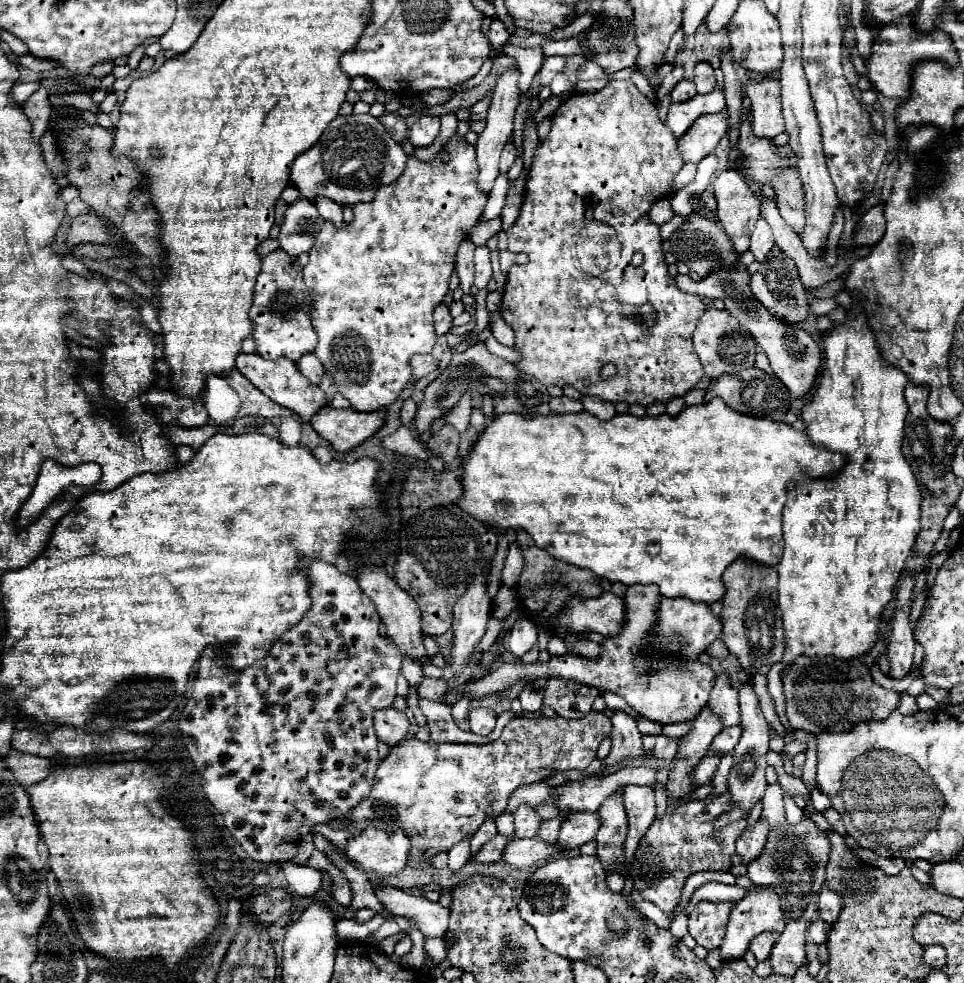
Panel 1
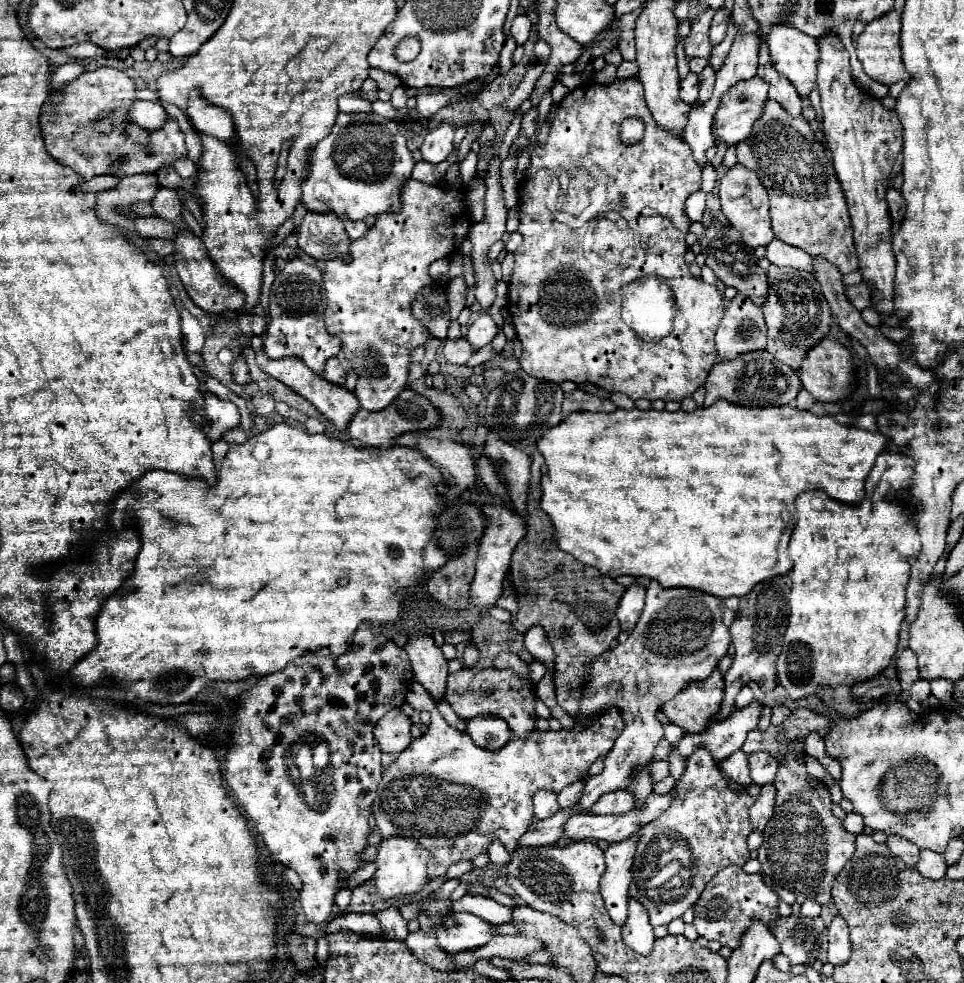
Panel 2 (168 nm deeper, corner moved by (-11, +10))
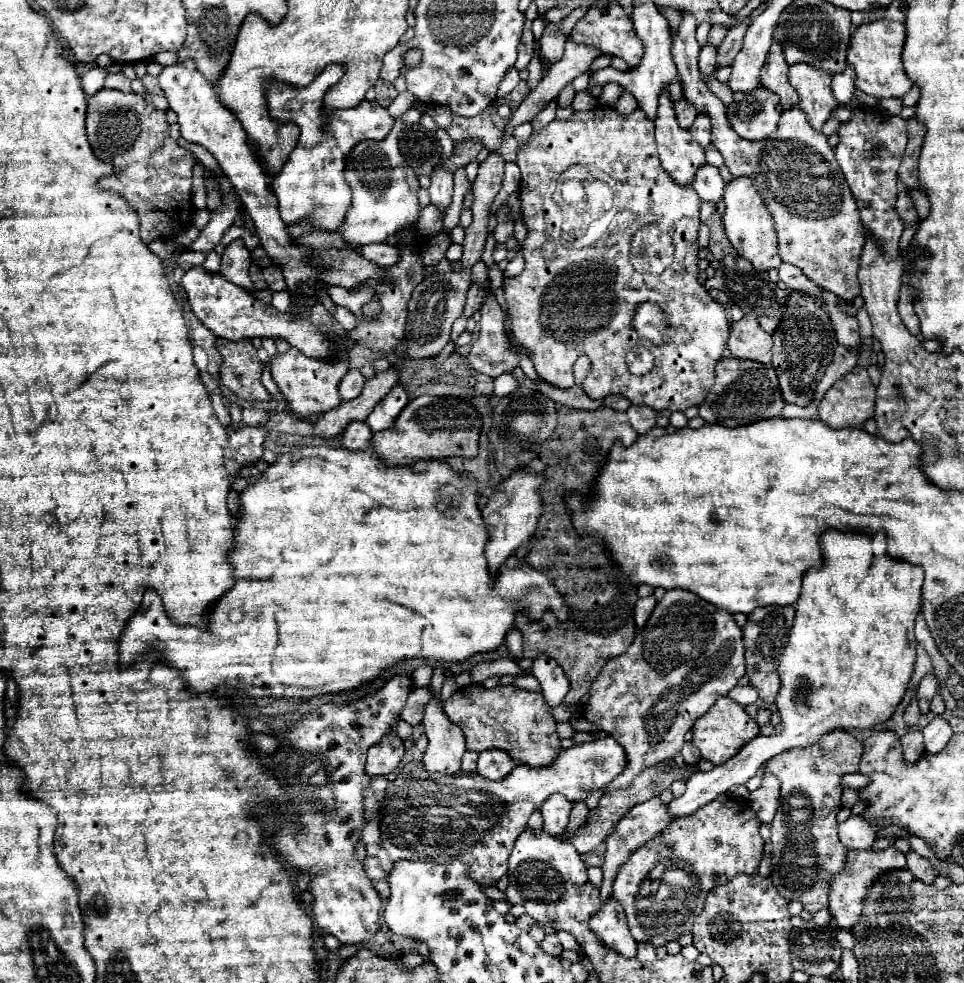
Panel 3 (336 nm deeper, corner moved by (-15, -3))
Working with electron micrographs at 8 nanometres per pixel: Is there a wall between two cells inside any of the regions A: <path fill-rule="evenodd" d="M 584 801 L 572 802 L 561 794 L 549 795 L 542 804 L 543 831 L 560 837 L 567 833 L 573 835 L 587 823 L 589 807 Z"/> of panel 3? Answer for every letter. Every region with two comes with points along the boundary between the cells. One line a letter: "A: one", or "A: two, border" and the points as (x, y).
A: two, border (573, 802), (564, 829), (565, 832)

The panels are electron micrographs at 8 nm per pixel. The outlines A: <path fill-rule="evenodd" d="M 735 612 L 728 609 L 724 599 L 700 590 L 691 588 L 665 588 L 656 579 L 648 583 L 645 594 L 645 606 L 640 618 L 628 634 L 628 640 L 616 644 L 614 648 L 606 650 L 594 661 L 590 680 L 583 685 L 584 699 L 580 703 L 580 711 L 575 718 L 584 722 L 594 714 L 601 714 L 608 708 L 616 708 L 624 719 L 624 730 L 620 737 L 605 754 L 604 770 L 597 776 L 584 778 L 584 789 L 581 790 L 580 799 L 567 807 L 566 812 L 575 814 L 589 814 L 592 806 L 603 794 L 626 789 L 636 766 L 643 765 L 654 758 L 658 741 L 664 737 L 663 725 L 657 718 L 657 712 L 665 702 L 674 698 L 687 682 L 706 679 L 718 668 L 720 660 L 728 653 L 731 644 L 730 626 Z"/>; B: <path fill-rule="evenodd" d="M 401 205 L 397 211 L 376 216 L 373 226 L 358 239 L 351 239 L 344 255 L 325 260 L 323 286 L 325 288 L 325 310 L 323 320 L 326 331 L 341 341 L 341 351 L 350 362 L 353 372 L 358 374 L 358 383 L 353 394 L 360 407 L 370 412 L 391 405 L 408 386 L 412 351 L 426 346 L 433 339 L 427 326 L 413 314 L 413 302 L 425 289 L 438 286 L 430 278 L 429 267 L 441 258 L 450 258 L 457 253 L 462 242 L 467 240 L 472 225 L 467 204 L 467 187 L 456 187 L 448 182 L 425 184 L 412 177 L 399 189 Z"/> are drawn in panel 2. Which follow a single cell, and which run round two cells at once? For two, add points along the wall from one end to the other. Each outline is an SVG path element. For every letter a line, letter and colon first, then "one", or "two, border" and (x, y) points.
A: one
B: one

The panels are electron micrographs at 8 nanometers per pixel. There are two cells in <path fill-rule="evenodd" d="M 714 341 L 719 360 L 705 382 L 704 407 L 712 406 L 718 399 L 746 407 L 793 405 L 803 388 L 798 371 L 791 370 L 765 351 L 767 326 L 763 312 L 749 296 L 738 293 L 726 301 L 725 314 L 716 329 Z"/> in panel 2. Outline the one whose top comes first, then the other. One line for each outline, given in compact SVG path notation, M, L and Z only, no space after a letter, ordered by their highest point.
M742 293L726 301L725 314L716 329L714 341L721 361L732 361L740 354L765 351L767 326L761 306Z
M767 351L740 354L732 361L718 360L705 382L706 397L704 407L710 407L718 399L746 407L781 407L793 405L802 391L802 382L797 370L780 363Z

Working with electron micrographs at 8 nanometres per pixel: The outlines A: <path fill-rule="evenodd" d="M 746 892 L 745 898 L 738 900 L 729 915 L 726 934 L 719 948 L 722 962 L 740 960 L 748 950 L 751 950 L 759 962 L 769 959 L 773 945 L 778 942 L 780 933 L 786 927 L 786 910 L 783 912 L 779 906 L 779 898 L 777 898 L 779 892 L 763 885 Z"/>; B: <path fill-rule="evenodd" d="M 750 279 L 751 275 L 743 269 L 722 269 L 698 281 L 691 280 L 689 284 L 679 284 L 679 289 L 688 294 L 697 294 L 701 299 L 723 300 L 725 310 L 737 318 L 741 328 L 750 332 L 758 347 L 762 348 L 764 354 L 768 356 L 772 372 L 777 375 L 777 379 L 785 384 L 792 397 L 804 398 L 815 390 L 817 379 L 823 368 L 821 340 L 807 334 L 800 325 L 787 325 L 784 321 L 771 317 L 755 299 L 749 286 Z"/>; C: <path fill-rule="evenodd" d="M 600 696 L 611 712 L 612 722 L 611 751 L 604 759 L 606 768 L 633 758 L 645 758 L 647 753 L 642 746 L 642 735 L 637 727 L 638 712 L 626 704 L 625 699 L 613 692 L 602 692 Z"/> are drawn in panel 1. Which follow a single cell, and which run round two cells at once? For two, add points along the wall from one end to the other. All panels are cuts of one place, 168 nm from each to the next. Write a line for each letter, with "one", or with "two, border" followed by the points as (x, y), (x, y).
A: two, border (779, 933), (771, 929), (761, 931), (750, 942), (749, 949)
B: one
C: two, border (611, 712), (615, 710), (624, 711), (636, 721)

